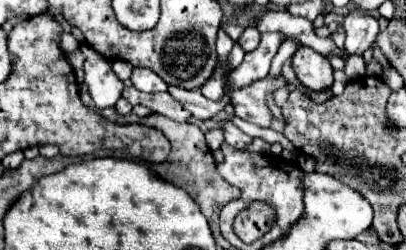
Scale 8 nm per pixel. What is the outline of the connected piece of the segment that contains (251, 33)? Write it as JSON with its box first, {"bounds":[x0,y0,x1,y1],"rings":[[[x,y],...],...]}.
{"bounds":[238,27,260,51],"rings":[[[248,27],[242,33],[242,37],[238,39],[238,43],[242,45],[244,51],[254,51],[258,47],[258,43],[260,43],[260,31],[256,27]]]}

